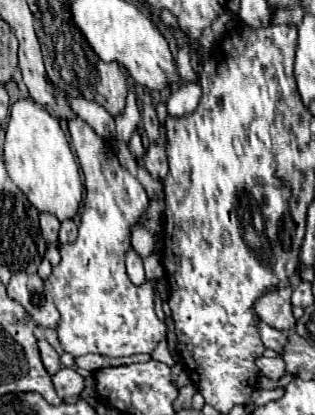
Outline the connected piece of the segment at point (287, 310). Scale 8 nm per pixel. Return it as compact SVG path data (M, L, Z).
M284 287L284 289L274 289L266 295L262 295L256 303L254 303L254 311L256 315L268 323L274 329L284 329L288 331L296 321L292 317L292 305L290 305L290 295L292 289Z

